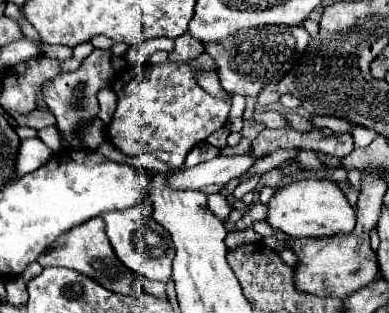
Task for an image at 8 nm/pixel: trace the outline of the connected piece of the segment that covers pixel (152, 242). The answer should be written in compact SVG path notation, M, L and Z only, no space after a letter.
M141 201L141 205L113 211L113 213L103 213L105 219L105 233L113 245L115 255L123 265L133 269L135 273L155 279L155 281L171 281L171 261L173 261L173 241L169 241L169 233L153 221L151 217L151 205L149 201Z

